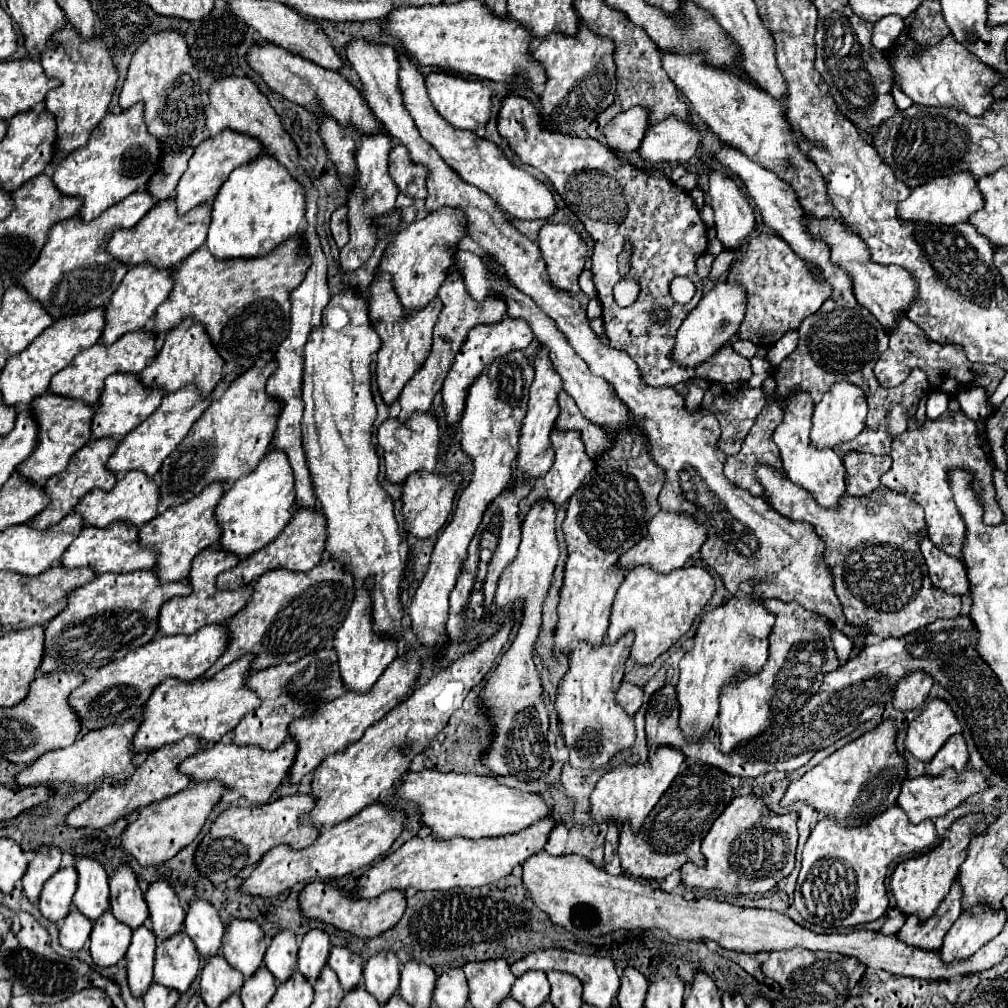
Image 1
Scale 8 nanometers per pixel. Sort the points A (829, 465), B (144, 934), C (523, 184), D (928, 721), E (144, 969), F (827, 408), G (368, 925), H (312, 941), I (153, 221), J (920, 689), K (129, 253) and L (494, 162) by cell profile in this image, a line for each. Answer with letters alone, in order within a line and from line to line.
A
B E
C L
D
F
G
H
I K
J

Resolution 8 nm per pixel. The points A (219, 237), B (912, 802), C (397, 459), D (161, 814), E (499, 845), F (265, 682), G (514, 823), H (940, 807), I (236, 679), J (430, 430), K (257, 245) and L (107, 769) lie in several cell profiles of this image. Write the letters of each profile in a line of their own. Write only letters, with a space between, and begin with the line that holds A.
A K
B H
C J
D
E
F
G
I
L

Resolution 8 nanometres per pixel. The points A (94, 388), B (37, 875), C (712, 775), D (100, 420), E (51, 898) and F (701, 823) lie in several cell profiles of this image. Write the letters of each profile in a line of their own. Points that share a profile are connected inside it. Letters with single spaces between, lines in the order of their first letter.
A
B
C F
D
E

